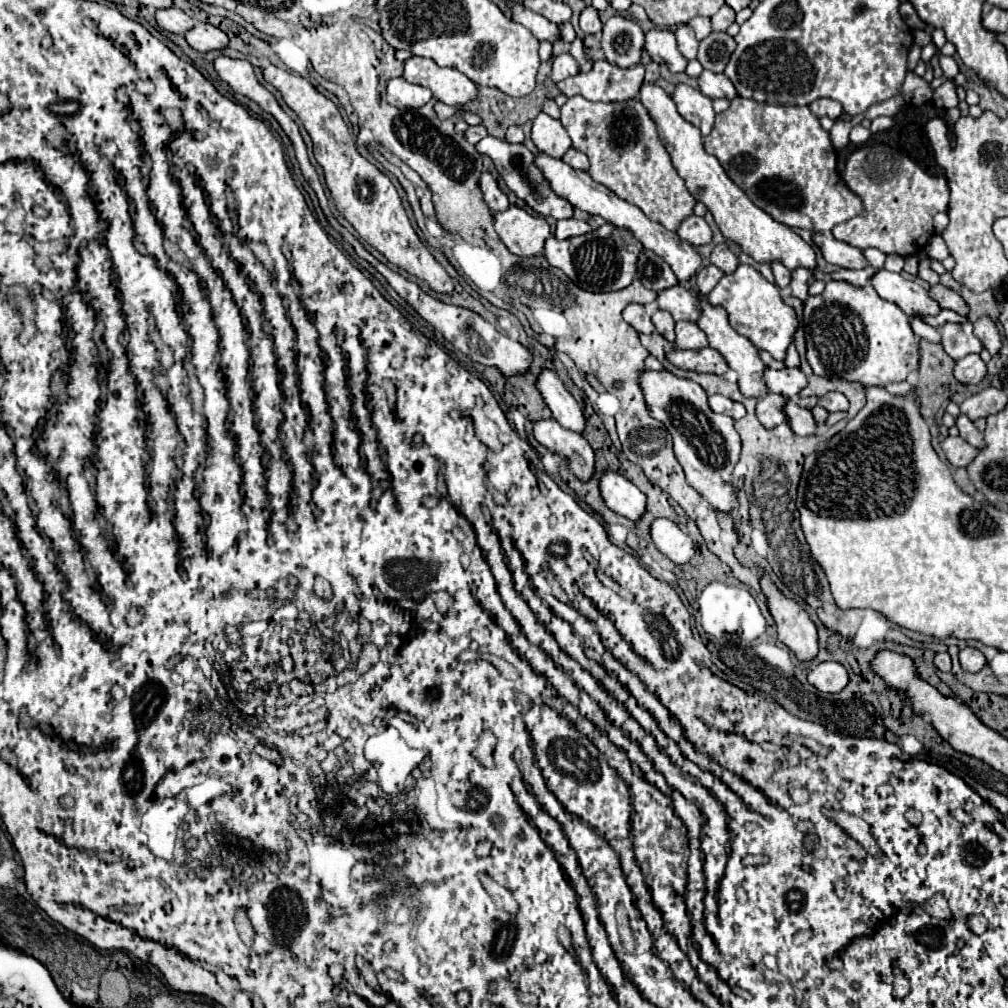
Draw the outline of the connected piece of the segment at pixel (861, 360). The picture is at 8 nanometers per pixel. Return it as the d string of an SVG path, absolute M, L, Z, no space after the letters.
M829 280L825 284L825 290L819 296L809 296L803 308L803 330L805 330L805 340L807 340L807 360L813 368L813 372L817 376L827 376L827 378L843 378L843 380L853 380L853 382L861 382L863 386L887 386L889 382L901 382L909 376L909 372L913 372L919 366L919 346L917 346L917 338L909 326L909 316L895 306L893 302L887 302L883 298L879 298L879 294L875 294L875 290L871 290L871 284L865 286L855 286L849 284L845 280Z

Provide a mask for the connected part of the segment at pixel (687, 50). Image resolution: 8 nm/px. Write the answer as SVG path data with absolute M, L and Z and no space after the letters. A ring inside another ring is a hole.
M681 24L675 32L675 38L677 38L677 46L679 46L679 52L687 58L687 60L693 60L697 56L697 38L695 38L695 32L691 30L691 26L685 26Z

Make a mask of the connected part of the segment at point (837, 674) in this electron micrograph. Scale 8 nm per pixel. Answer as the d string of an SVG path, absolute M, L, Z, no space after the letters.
M821 662L807 678L821 692L841 692L849 682L845 666L839 662Z

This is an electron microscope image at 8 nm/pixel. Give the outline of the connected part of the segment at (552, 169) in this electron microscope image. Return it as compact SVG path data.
M537 154L535 164L543 170L543 176L551 182L551 188L555 190L555 194L559 194L561 198L569 200L575 208L581 208L589 214L599 214L601 218L605 218L607 222L619 226L619 228L627 228L635 234L635 238L651 252L655 252L657 256L661 256L671 270L675 272L675 276L679 278L679 282L687 282L691 276L695 276L695 272L701 266L701 256L695 252L693 246L687 246L687 242L683 242L675 232L667 230L665 226L659 226L659 222L651 222L637 206L631 206L629 202L621 200L617 194L613 194L611 190L607 190L603 184L593 182L591 176L587 172L579 172L579 170L571 170L571 166L567 166L563 160L555 160L555 158L547 158L547 154Z

